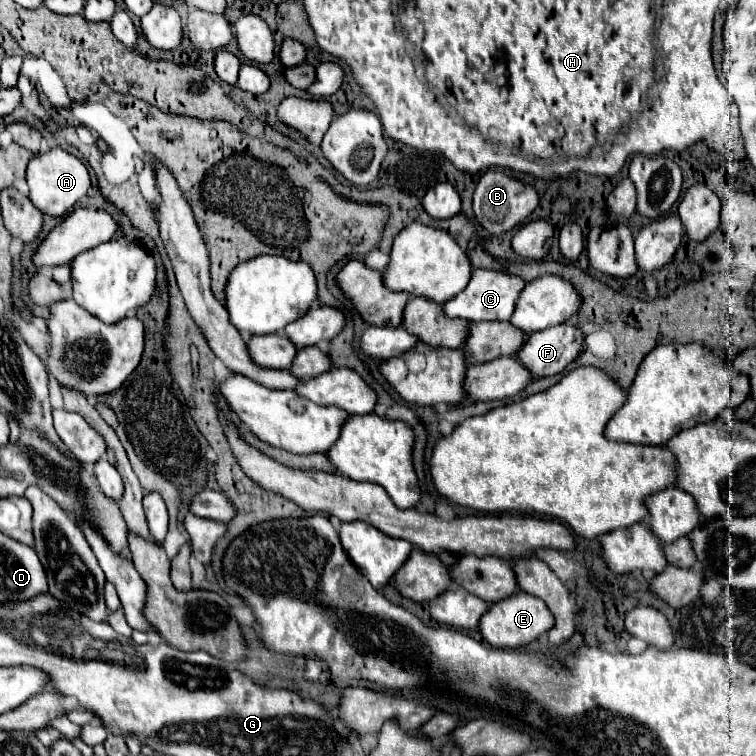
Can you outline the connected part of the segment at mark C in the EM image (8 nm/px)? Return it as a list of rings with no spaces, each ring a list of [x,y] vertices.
[[[473,270],[469,284],[455,298],[443,304],[443,312],[447,318],[461,318],[467,322],[507,322],[511,318],[511,308],[515,308],[515,300],[523,288],[525,282],[519,276],[509,276],[505,272],[493,270]]]

